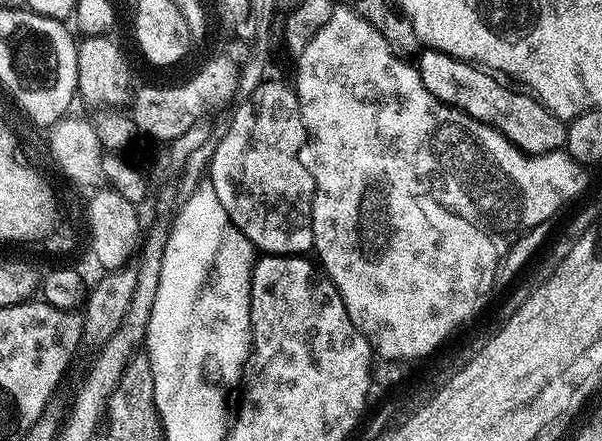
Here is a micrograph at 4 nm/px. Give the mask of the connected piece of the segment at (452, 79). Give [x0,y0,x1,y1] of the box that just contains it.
[416,50,567,156]

